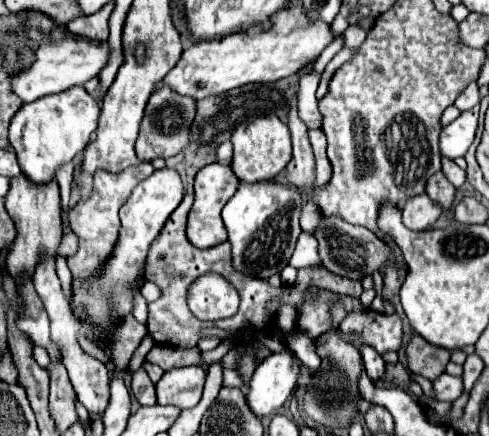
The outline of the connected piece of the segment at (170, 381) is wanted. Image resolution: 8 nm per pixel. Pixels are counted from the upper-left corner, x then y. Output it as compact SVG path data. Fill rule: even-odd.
M185 366L171 368L157 382L157 402L173 404L181 410L193 408L201 400L205 384L205 370L201 366Z

